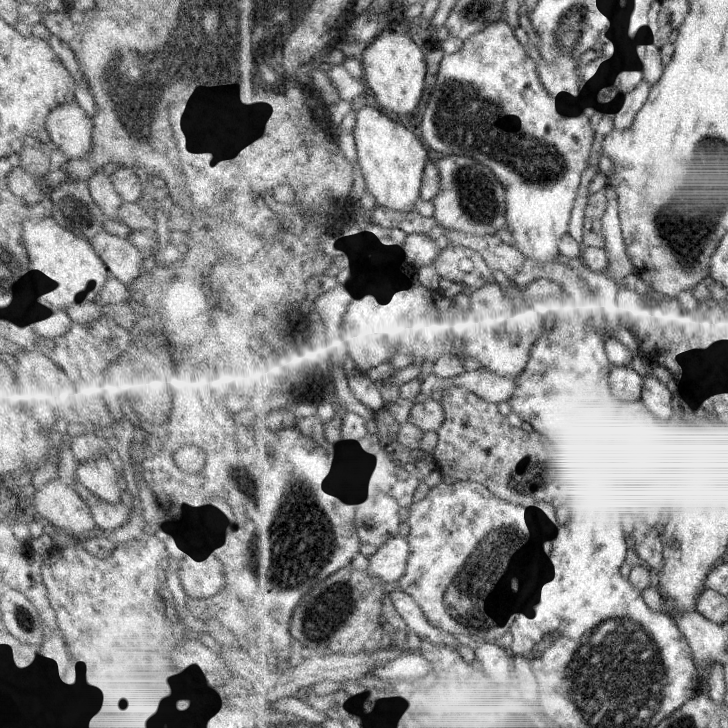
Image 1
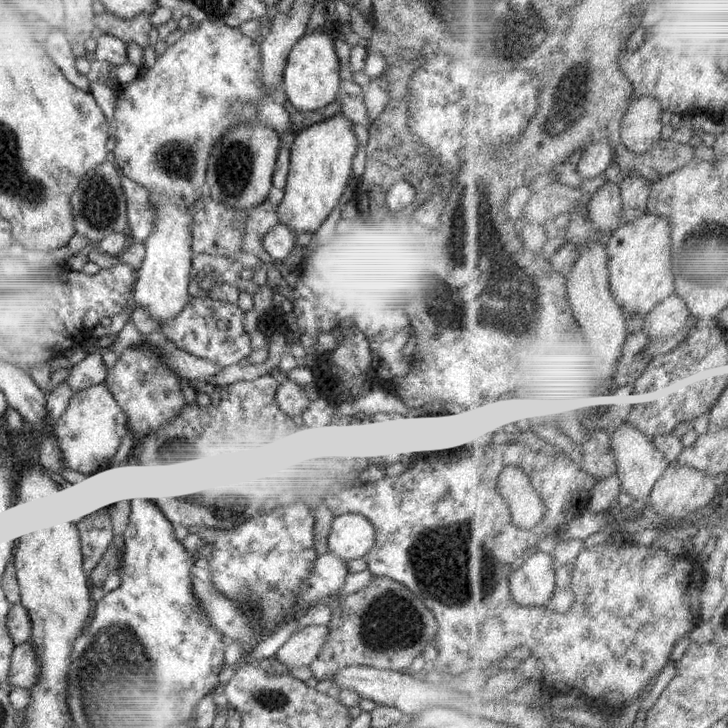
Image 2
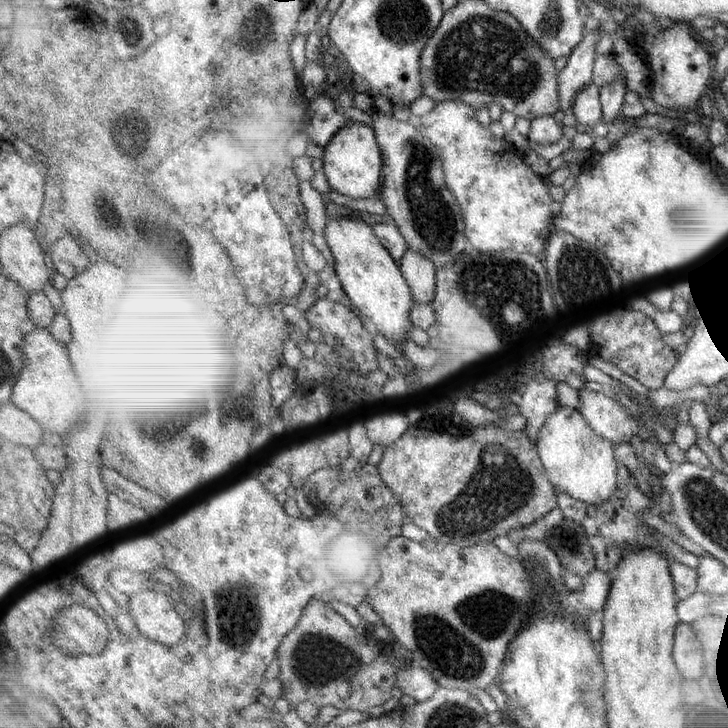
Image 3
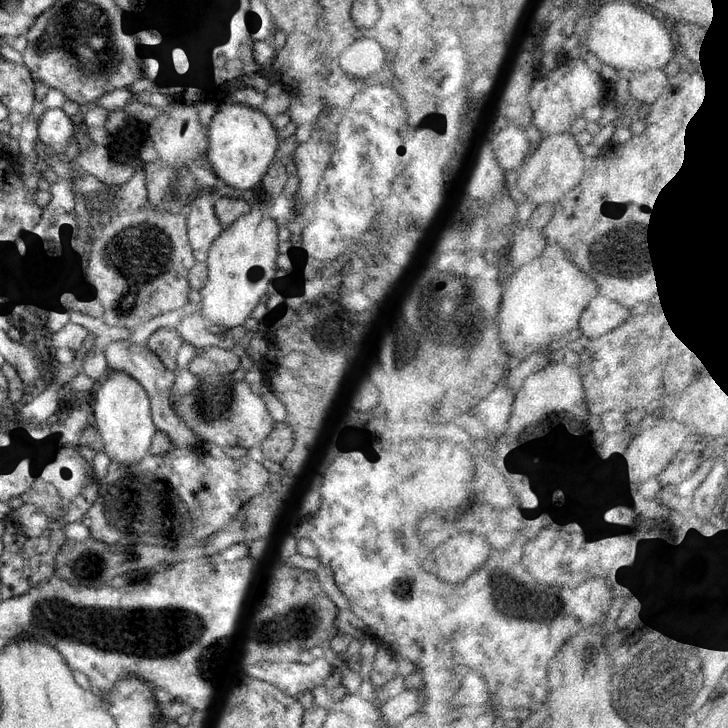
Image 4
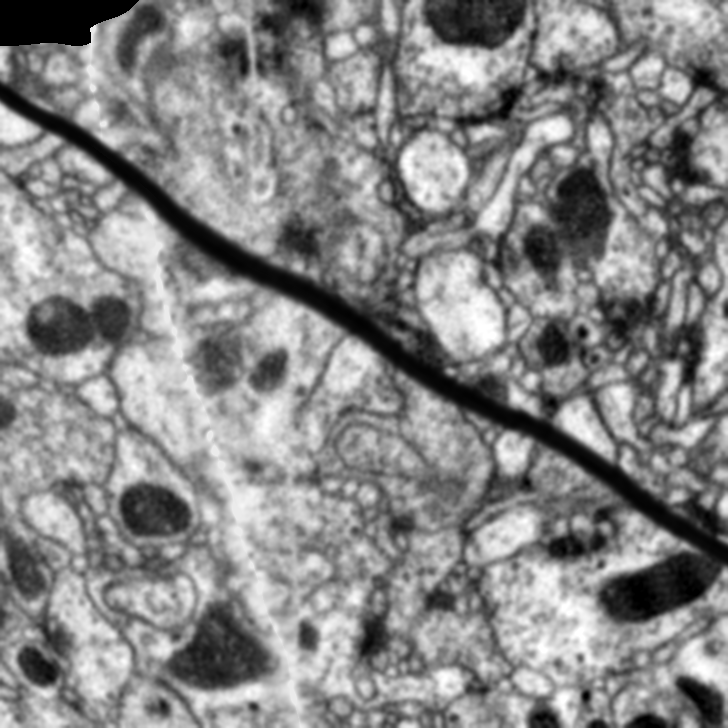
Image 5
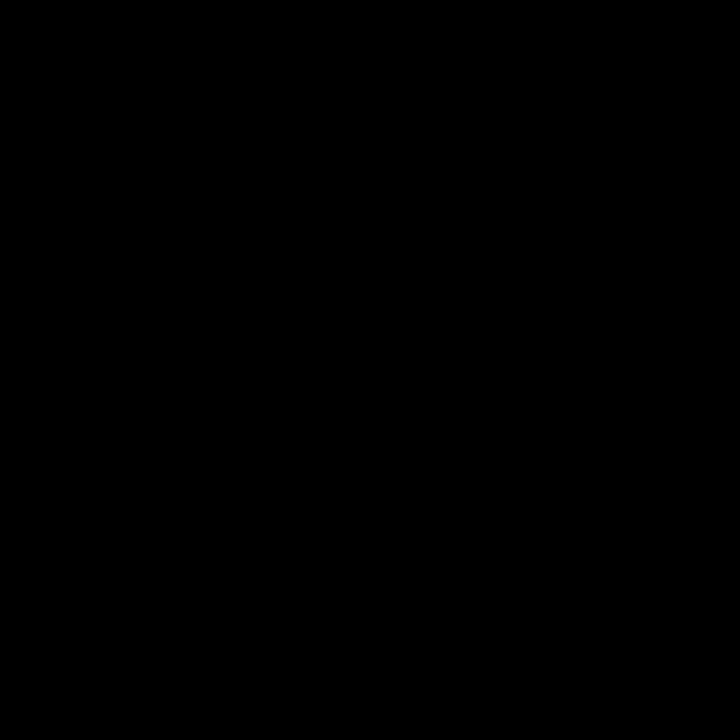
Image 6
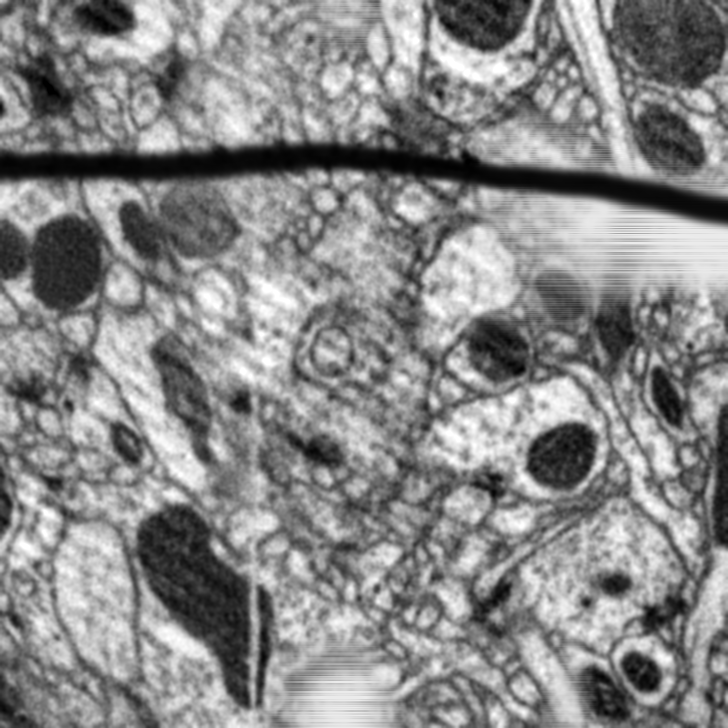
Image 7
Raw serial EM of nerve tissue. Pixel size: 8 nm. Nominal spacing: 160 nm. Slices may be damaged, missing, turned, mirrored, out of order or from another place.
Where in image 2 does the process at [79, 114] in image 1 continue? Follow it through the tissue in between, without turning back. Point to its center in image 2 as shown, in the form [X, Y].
[641, 128]

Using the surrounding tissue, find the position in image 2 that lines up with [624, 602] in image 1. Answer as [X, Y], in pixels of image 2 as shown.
[114, 613]

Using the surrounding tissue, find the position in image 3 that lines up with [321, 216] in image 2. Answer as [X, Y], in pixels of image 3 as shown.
[351, 289]

